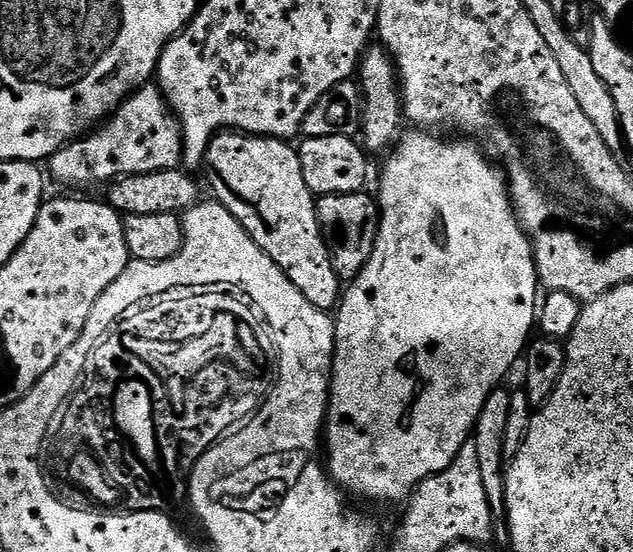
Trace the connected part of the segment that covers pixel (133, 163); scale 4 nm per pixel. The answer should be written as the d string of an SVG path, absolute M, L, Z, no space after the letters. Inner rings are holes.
M145 85L133 91L99 131L100 135L85 134L51 155L52 175L58 182L68 187L96 187L99 183L111 185L131 175L158 173L181 166L184 134L180 120L159 86Z

